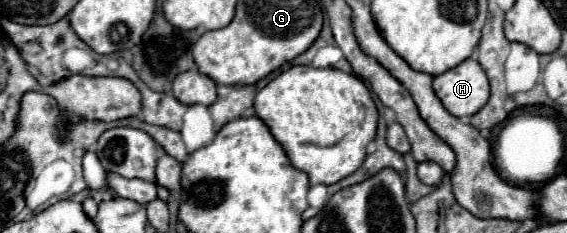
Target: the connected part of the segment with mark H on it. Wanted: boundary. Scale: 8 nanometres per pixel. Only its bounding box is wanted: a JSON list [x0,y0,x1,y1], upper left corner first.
[433,58,489,118]

